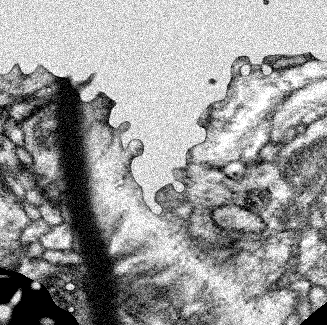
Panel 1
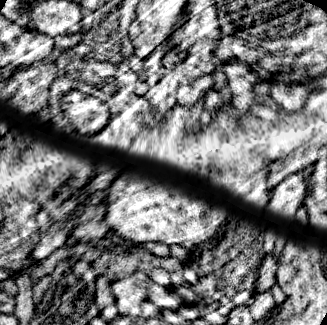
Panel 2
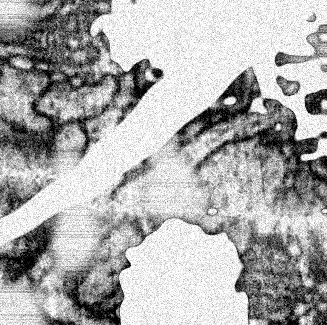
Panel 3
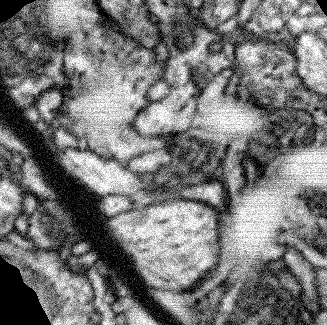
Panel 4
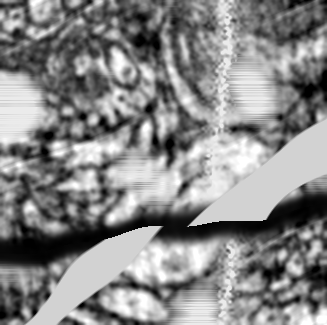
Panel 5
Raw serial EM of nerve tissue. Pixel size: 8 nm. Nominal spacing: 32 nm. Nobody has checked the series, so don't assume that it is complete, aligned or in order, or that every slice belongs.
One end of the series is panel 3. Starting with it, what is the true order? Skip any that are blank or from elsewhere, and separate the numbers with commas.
3, 5, 2, 1, 4

